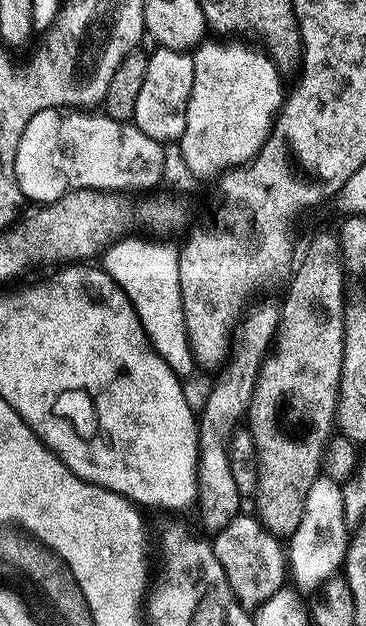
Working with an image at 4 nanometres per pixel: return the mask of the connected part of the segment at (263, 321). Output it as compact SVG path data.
M278 307L263 308L249 316L242 321L239 330L241 342L239 344L238 341L233 357L226 365L226 368L228 367L226 372L212 386L211 393L203 404L203 412L201 408L201 415L197 420L199 425L199 465L195 471L199 491L197 509L199 508L199 520L208 534L225 530L225 526L229 526L229 522L233 522L233 518L240 515L241 497L237 490L237 482L233 479L233 470L229 470L227 453L229 428L238 425L246 417L247 407L251 405L255 383L259 377L259 368L263 364L263 357L267 355L273 343L275 329L279 327Z

